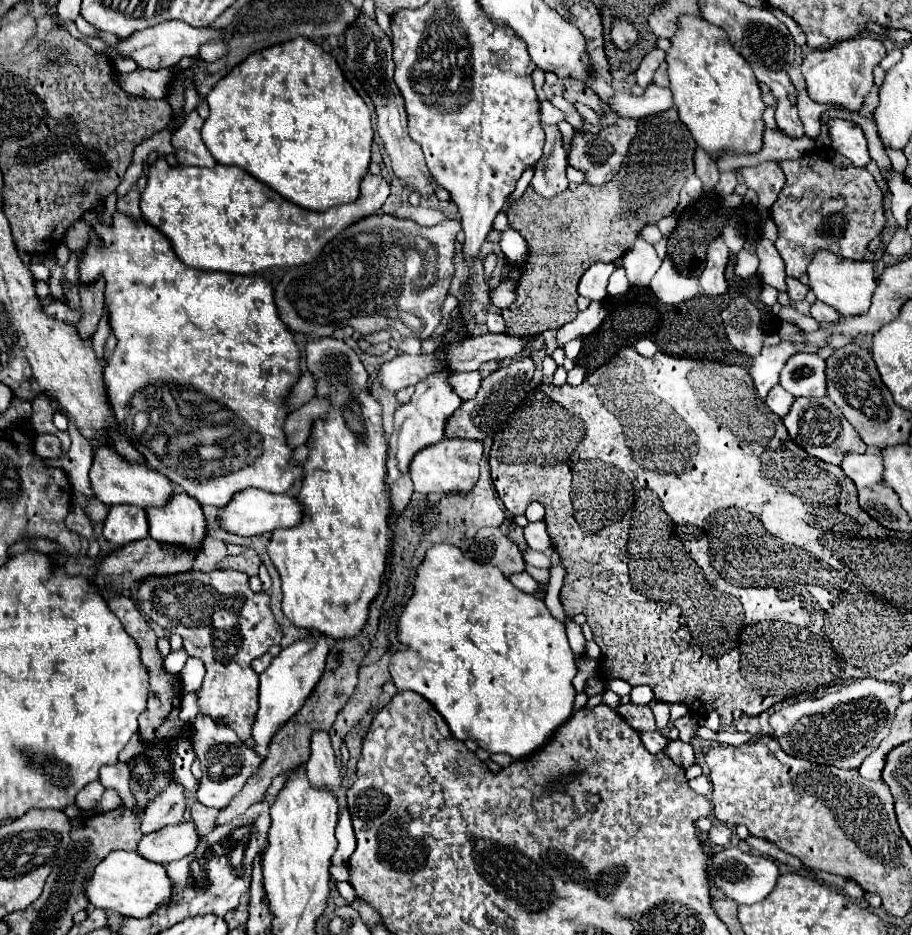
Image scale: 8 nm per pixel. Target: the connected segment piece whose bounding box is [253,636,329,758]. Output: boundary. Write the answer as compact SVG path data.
M311 636L303 638L295 644L283 648L279 656L273 658L271 666L261 674L261 686L259 686L259 712L257 720L253 724L253 740L255 740L255 752L265 758L267 746L271 738L277 734L277 730L303 706L307 696L311 694L313 686L321 678L325 670L325 658L327 658L327 644L323 636Z

